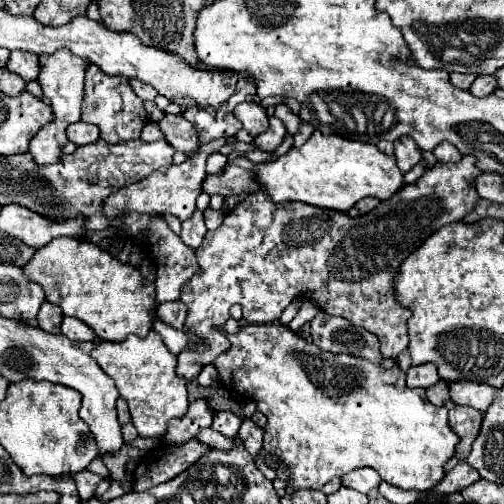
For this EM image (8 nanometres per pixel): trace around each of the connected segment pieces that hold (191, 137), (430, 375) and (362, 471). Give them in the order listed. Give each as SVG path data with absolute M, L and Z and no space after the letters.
M163 116L159 122L157 122L159 130L163 132L167 144L171 144L173 150L179 150L183 152L185 156L191 156L199 150L199 138L197 138L197 132L193 128L191 122L187 122L183 116Z
M419 364L419 366L411 366L407 370L407 386L409 388L429 388L433 384L437 384L439 374L435 364Z
M357 468L355 472L349 472L347 476L341 478L343 486L349 486L349 488L363 492L363 494L367 494L371 488L377 488L379 482L381 482L381 478L371 468Z

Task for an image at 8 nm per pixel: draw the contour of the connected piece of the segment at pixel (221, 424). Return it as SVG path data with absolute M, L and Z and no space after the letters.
M217 412L213 418L213 424L211 424L213 430L217 430L219 434L229 436L229 438L239 432L239 426L241 426L241 418L233 412Z

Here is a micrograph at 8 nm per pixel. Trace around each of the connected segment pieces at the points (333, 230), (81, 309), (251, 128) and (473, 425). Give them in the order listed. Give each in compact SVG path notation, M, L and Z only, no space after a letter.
M463 156L461 162L455 164L435 164L427 174L421 176L415 184L407 184L393 198L379 202L369 214L359 218L349 218L343 212L309 206L303 202L273 202L267 194L249 194L235 210L231 210L223 224L207 232L203 244L195 250L197 264L201 266L201 274L193 276L181 288L181 300L189 308L183 332L189 336L189 346L177 356L177 376L185 380L195 380L203 366L213 364L215 358L225 352L231 344L225 334L215 334L223 330L229 320L229 308L233 304L243 306L243 318L251 324L271 324L281 318L283 310L289 302L299 296L315 302L321 310L329 314L337 314L347 318L351 324L361 326L373 332L381 342L383 358L397 358L409 344L407 320L411 312L397 304L395 300L395 274L399 272L401 262L423 244L435 230L445 224L459 222L475 202L479 200L475 192L475 178L481 170L475 166L471 156Z
M69 236L55 238L39 248L23 270L31 280L43 286L47 300L61 306L65 316L83 320L107 342L121 342L129 334L145 338L153 328L157 308L155 284L145 280L135 266L121 262L89 240Z
M243 102L235 108L235 116L241 120L243 128L251 134L251 136L259 136L261 132L265 132L269 128L269 118L265 114L265 108L261 104L255 102Z
M451 408L449 410L449 426L453 428L453 432L461 438L461 442L457 444L457 452L455 458L463 460L469 452L471 452L471 444L479 434L481 428L481 412L475 408Z

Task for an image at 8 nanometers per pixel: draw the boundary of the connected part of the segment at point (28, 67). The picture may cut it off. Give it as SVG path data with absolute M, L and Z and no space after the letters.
M11 52L5 68L19 74L25 82L31 82L39 76L39 56L31 52Z

